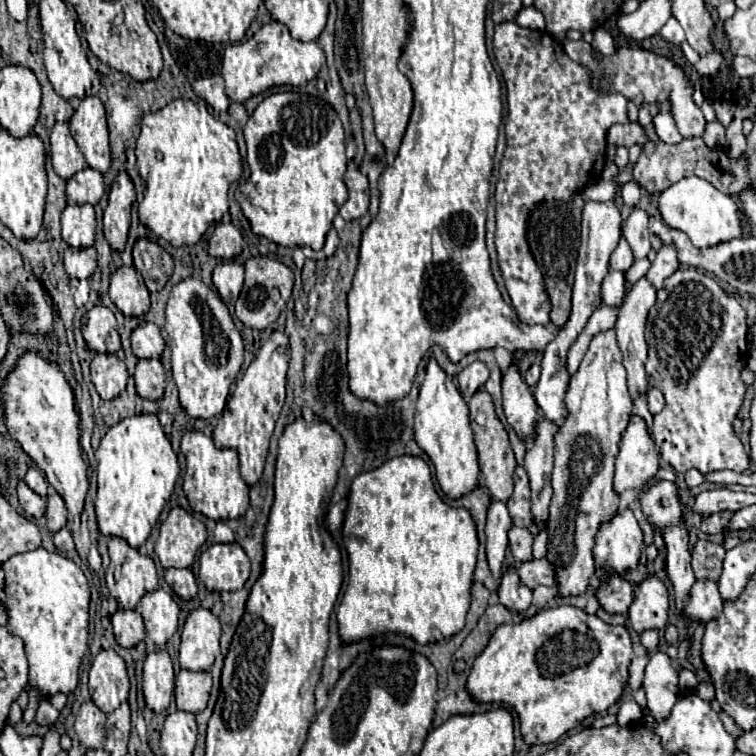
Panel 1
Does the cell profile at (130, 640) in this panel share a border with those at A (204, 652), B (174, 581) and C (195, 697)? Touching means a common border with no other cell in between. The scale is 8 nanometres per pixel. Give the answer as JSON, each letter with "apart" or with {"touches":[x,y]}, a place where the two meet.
{"A":"apart","B":"apart","C":"apart"}

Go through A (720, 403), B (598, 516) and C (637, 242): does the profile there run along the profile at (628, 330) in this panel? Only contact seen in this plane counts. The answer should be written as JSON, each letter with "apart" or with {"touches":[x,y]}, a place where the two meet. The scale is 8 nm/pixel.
{"A":{"touches":[646,341]},"B":{"touches":[622,363]},"C":"apart"}

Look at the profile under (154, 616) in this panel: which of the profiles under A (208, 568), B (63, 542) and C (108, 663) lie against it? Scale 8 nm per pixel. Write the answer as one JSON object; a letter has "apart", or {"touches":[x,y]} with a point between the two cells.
{"A":"apart","B":"apart","C":"apart"}

